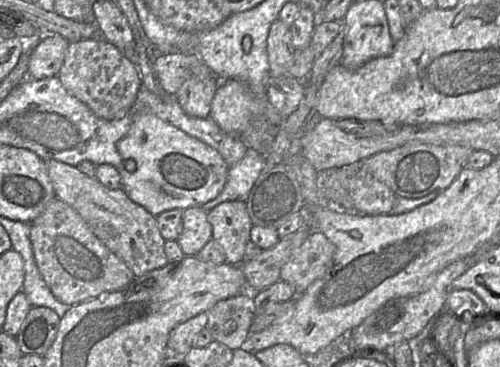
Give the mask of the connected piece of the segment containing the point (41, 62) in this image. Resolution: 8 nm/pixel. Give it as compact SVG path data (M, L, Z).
M44 35L29 52L27 77L40 80L57 75L69 44L62 35Z

